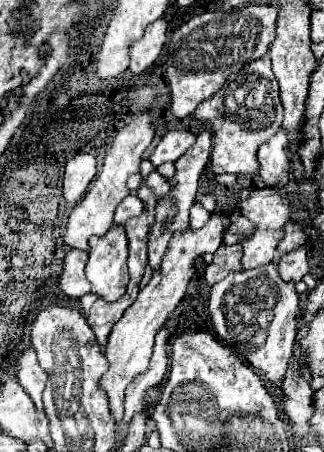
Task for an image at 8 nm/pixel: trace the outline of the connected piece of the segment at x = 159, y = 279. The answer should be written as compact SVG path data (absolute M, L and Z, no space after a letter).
M217 206L217 210L211 212L209 222L201 230L185 230L183 234L175 234L175 238L171 238L171 242L169 242L167 254L163 256L163 262L161 262L159 270L153 270L153 276L151 276L149 284L139 290L139 296L133 302L133 306L113 326L113 332L111 332L107 348L105 348L105 356L107 356L111 366L103 374L99 384L101 384L101 388L107 390L111 416L117 420L121 436L127 434L127 426L123 422L123 400L125 400L127 384L137 374L147 370L149 358L151 358L151 352L153 352L155 334L173 316L175 308L183 300L187 284L197 274L197 260L201 260L205 254L213 254L221 246L223 232L229 228L229 224L231 224L231 220L229 220L229 216L225 216L225 210L221 206Z

